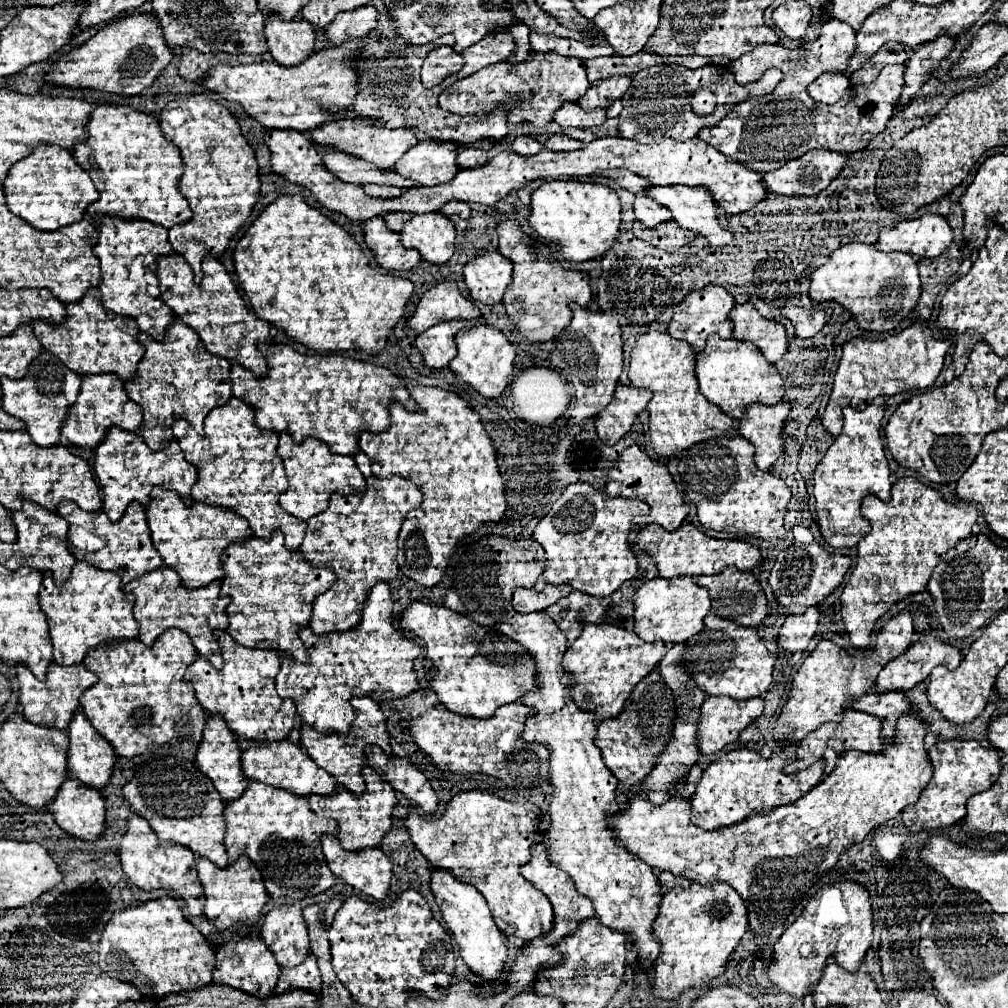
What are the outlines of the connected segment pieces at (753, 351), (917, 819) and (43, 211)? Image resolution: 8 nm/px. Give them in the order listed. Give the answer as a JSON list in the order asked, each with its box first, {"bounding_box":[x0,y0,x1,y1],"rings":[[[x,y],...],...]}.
[{"bounding_box":[696,335,784,419],"rings":[[[710,335],[706,339],[706,347],[700,353],[696,353],[696,379],[706,399],[734,419],[742,419],[744,409],[750,403],[774,405],[784,397],[782,377],[778,375],[774,365],[770,365],[764,359],[760,349],[748,341],[724,341],[718,335]]]},{"bounding_box":[902,741,1000,833],"rings":[[[942,741],[928,751],[934,775],[920,799],[902,811],[902,823],[910,833],[922,829],[940,829],[958,823],[966,815],[966,801],[992,787],[1000,775],[1000,757],[994,747],[984,747],[978,741]]]},{"bounding_box":[2,145,98,231],"rings":[[[56,145],[36,147],[30,157],[18,161],[16,167],[10,169],[2,189],[6,193],[8,209],[40,231],[58,231],[60,227],[80,221],[88,205],[98,199],[90,175],[78,167],[72,153]]]}]

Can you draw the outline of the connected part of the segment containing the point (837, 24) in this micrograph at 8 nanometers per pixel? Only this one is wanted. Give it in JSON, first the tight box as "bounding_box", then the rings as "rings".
{"bounding_box":[696,19,904,173],"rings":[[[838,19],[826,21],[818,39],[804,43],[798,49],[788,49],[784,45],[754,47],[750,53],[730,63],[736,83],[746,85],[758,81],[772,67],[782,71],[782,81],[776,85],[772,95],[740,103],[732,117],[724,117],[718,125],[702,129],[696,137],[736,161],[758,165],[752,167],[758,173],[768,173],[776,169],[772,163],[798,159],[816,147],[826,147],[838,153],[856,153],[866,149],[872,137],[882,133],[888,119],[892,117],[894,105],[904,85],[904,65],[888,65],[880,71],[874,83],[848,87],[846,97],[834,105],[814,105],[814,99],[808,95],[808,85],[818,75],[826,71],[844,73],[844,67],[848,67],[848,55],[852,55],[852,51],[856,51],[856,31]]]}

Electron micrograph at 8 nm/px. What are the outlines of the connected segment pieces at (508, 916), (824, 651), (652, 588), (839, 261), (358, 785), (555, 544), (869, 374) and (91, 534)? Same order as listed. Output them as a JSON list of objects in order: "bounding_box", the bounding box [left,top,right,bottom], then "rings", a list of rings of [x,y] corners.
[{"bounding_box":[406,791,554,943],"rings":[[[462,791],[440,819],[426,821],[410,813],[406,827],[412,843],[434,869],[450,871],[484,895],[502,935],[528,943],[552,929],[554,913],[548,897],[520,875],[520,867],[532,859],[530,847],[536,835],[548,829],[548,817],[534,803],[512,803],[486,791]]]},{"bounding_box":[774,611,914,743],"rings":[[[904,611],[892,617],[884,625],[884,629],[878,633],[876,647],[870,649],[866,655],[854,657],[854,655],[848,655],[844,649],[836,647],[828,639],[818,641],[816,649],[804,659],[800,671],[794,677],[792,693],[786,705],[782,707],[782,713],[774,727],[774,741],[796,743],[796,741],[802,741],[806,733],[818,729],[828,721],[838,723],[842,719],[842,713],[848,709],[848,703],[872,691],[878,673],[884,669],[886,663],[902,655],[914,643],[912,637],[914,637],[912,615]]]},{"bounding_box":[634,575,710,643],"rings":[[[690,575],[678,579],[662,579],[656,577],[646,581],[634,593],[634,633],[644,641],[670,641],[682,643],[692,639],[704,629],[704,617],[710,611],[710,597],[708,591],[694,583]]]},{"bounding_box":[808,243,920,331],"rings":[[[848,243],[836,249],[828,263],[818,267],[810,277],[808,295],[822,301],[836,301],[852,313],[866,331],[894,331],[900,321],[908,319],[920,299],[920,275],[916,261],[908,253],[884,253],[876,245]]]},{"bounding_box":[302,697,392,795],"rings":[[[354,697],[352,705],[354,705],[358,715],[356,715],[356,723],[350,729],[350,733],[346,733],[346,735],[338,735],[338,733],[336,735],[334,733],[322,735],[310,727],[302,727],[302,745],[308,751],[308,755],[316,761],[316,765],[322,767],[324,771],[328,771],[330,775],[334,775],[344,789],[352,791],[352,795],[362,795],[364,781],[360,777],[360,771],[366,765],[366,755],[364,755],[366,747],[378,745],[388,755],[392,755],[392,747],[390,747],[390,735],[386,729],[386,721],[384,721],[384,715],[382,715],[382,709],[378,707],[378,703],[370,697]]]},{"bounding_box":[534,483,650,597],"rings":[[[588,483],[564,489],[550,513],[536,525],[534,539],[544,547],[548,565],[536,581],[536,591],[546,585],[570,585],[592,597],[608,597],[612,591],[636,577],[638,561],[630,549],[628,535],[634,515],[648,515],[650,507],[638,499],[612,499]]]},{"bounding_box":[822,323,950,437],"rings":[[[912,323],[898,335],[888,335],[882,341],[852,339],[844,345],[844,355],[834,377],[832,395],[828,407],[822,415],[824,429],[838,437],[842,431],[842,409],[854,407],[862,411],[878,395],[896,395],[912,389],[928,389],[934,385],[938,373],[942,371],[950,339],[934,339],[926,323]]]},{"bounding_box":[58,501,164,583],"rings":[[[62,501],[58,505],[58,515],[64,517],[70,525],[70,539],[68,539],[70,553],[78,561],[86,561],[92,567],[118,573],[122,583],[130,583],[132,579],[164,565],[160,553],[152,545],[150,529],[146,523],[146,511],[140,503],[132,503],[118,523],[112,523],[104,511],[94,511],[94,513],[82,511],[72,501]]]}]

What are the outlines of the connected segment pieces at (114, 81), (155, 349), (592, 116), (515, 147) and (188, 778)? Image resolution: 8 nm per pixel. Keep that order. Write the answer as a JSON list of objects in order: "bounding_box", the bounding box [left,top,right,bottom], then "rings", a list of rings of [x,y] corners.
[{"bounding_box":[46,15,172,95],"rings":[[[128,15],[102,27],[84,45],[64,53],[46,73],[46,81],[56,87],[100,89],[114,95],[138,95],[172,61],[172,51],[164,43],[162,29],[154,15]]]},{"bounding_box":[124,317,232,451],"rings":[[[178,317],[164,341],[156,341],[144,333],[140,333],[138,339],[146,347],[146,355],[138,365],[136,379],[124,385],[128,397],[134,399],[144,411],[144,423],[138,435],[152,451],[160,451],[160,447],[166,447],[174,439],[170,429],[176,419],[186,419],[196,433],[204,435],[204,419],[208,411],[222,407],[232,397],[232,363],[208,353],[196,331],[184,325]]]},{"bounding_box":[554,103,606,129],"rings":[[[568,103],[560,111],[556,111],[554,119],[556,119],[556,123],[560,127],[588,129],[588,127],[602,125],[606,121],[606,111],[604,109],[596,109],[592,113],[586,113],[586,111],[582,111],[582,107],[578,103]]]},{"bounding_box":[512,137,544,155],"rings":[[[516,137],[514,139],[514,143],[512,143],[512,151],[514,153],[518,153],[518,155],[536,155],[536,153],[540,153],[544,147],[536,141],[536,139],[532,139],[532,137]]]},{"bounding_box":[122,757,228,867],"rings":[[[162,757],[142,765],[134,779],[122,787],[136,815],[144,817],[162,841],[188,847],[198,857],[210,859],[216,867],[228,867],[224,847],[224,801],[212,781],[184,757]]]}]

